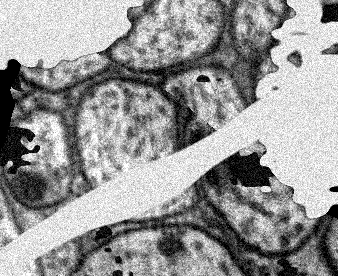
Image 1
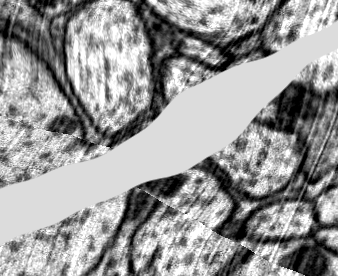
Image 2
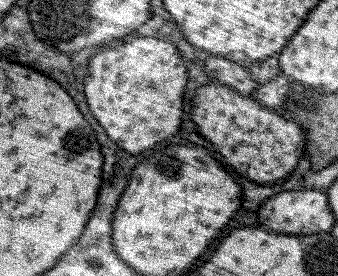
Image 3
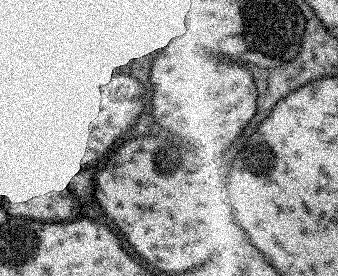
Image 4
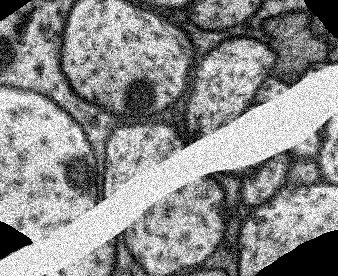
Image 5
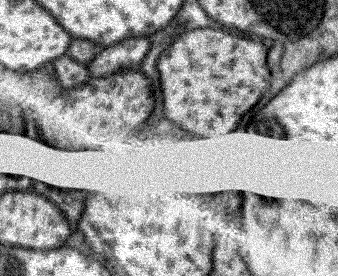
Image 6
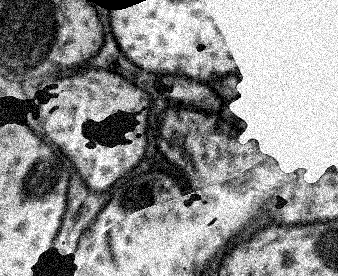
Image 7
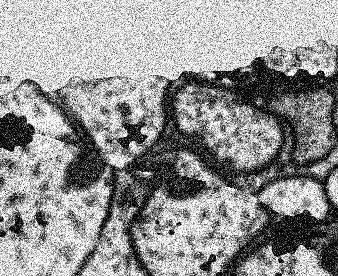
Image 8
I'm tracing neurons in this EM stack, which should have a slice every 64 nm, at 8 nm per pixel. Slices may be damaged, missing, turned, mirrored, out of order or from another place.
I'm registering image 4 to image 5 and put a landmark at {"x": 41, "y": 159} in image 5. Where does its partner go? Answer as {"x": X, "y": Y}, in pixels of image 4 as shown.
{"x": 291, "y": 199}

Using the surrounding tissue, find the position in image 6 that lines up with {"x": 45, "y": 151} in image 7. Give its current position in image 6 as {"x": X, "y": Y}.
{"x": 268, "y": 111}

